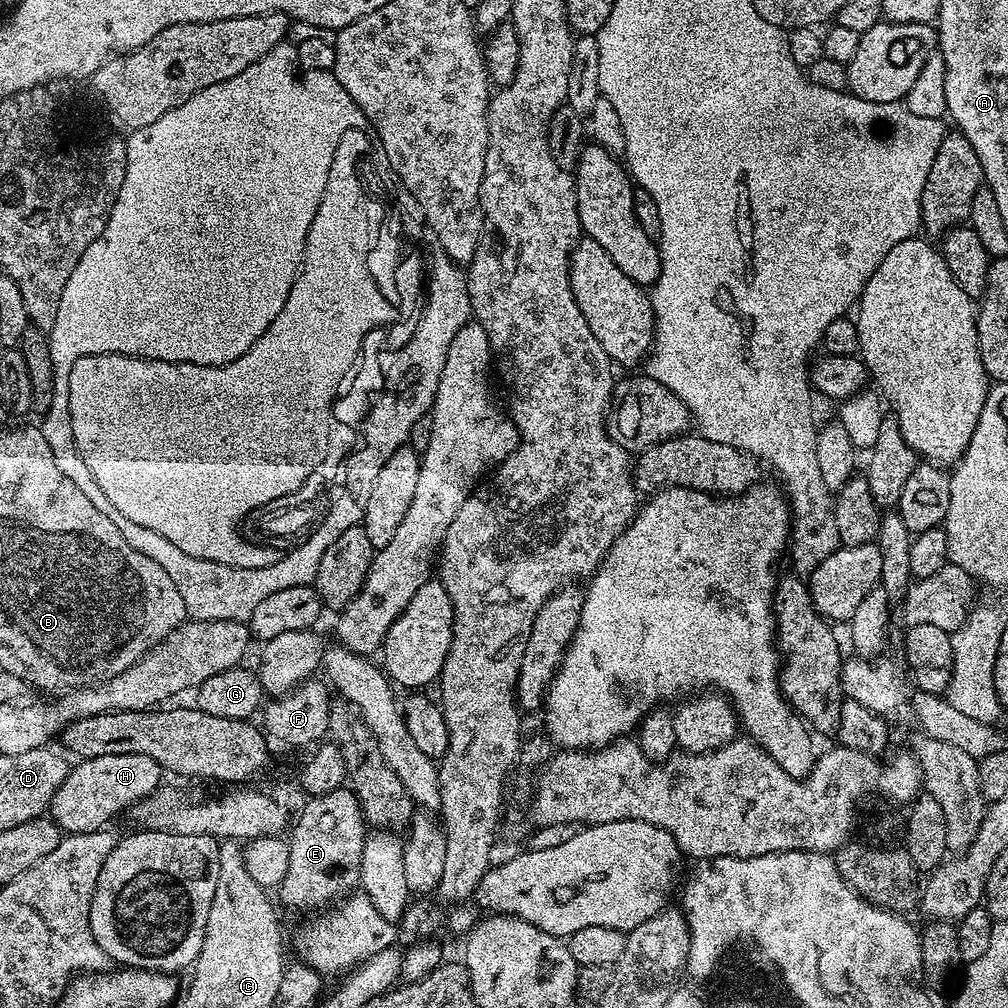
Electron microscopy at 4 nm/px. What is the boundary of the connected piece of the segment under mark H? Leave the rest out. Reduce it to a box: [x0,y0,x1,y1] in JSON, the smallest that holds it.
[50,754,162,834]

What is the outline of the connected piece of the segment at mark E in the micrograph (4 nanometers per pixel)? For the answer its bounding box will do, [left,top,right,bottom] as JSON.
[278,786,366,909]

